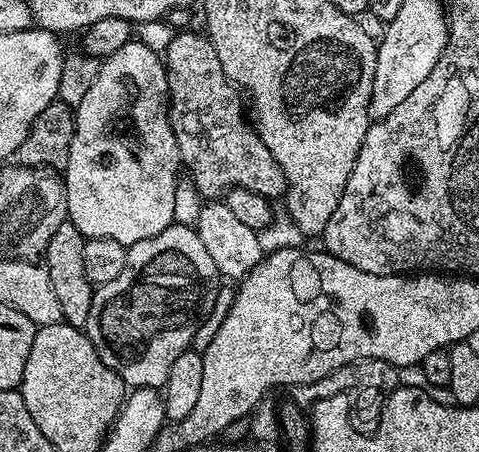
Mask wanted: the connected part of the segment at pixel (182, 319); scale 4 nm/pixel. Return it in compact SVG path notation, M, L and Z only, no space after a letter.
M172 224L165 228L165 232L157 232L157 236L127 247L121 276L117 276L117 280L109 280L109 284L98 287L91 295L86 336L93 348L97 348L97 356L101 356L101 360L121 376L124 386L161 388L165 380L169 380L173 360L177 360L181 352L192 349L197 328L201 320L209 316L220 285L219 270L209 252L205 252L205 244L201 244L201 236L197 236L195 227Z

